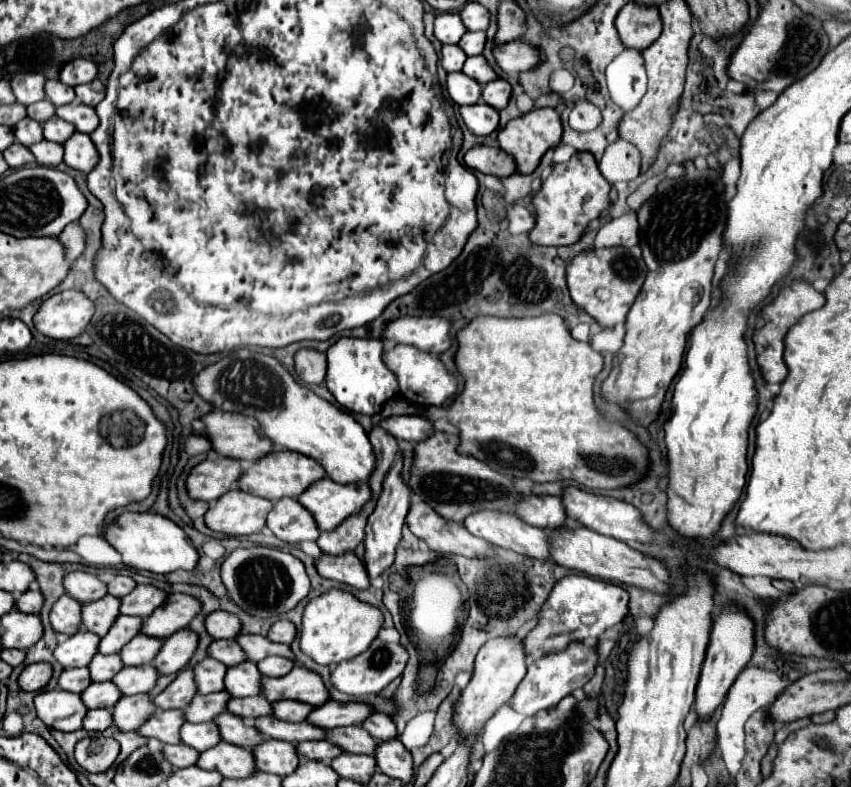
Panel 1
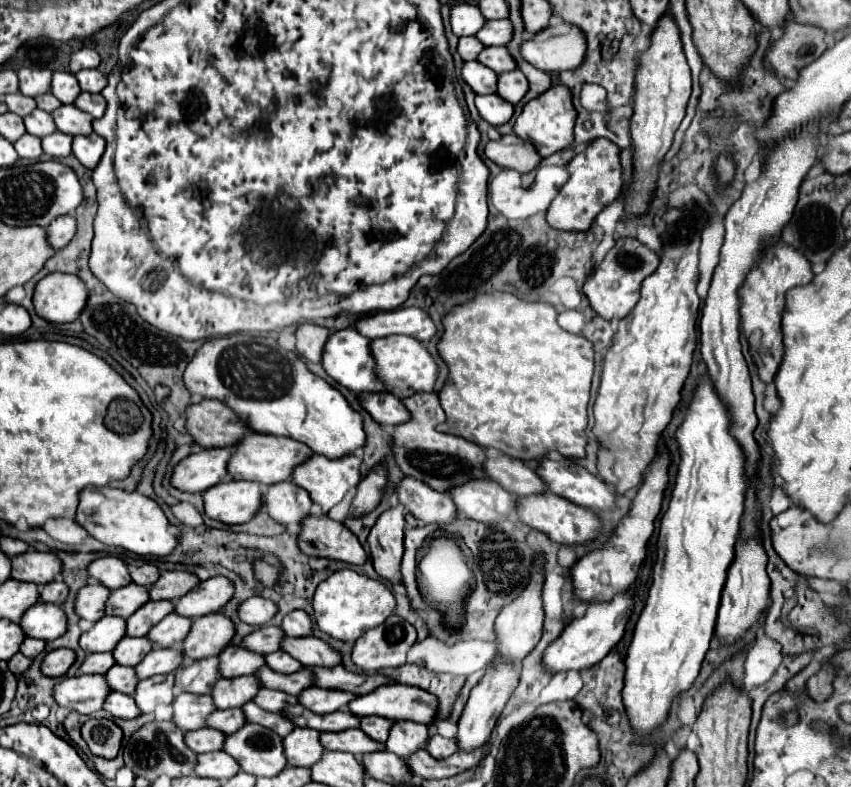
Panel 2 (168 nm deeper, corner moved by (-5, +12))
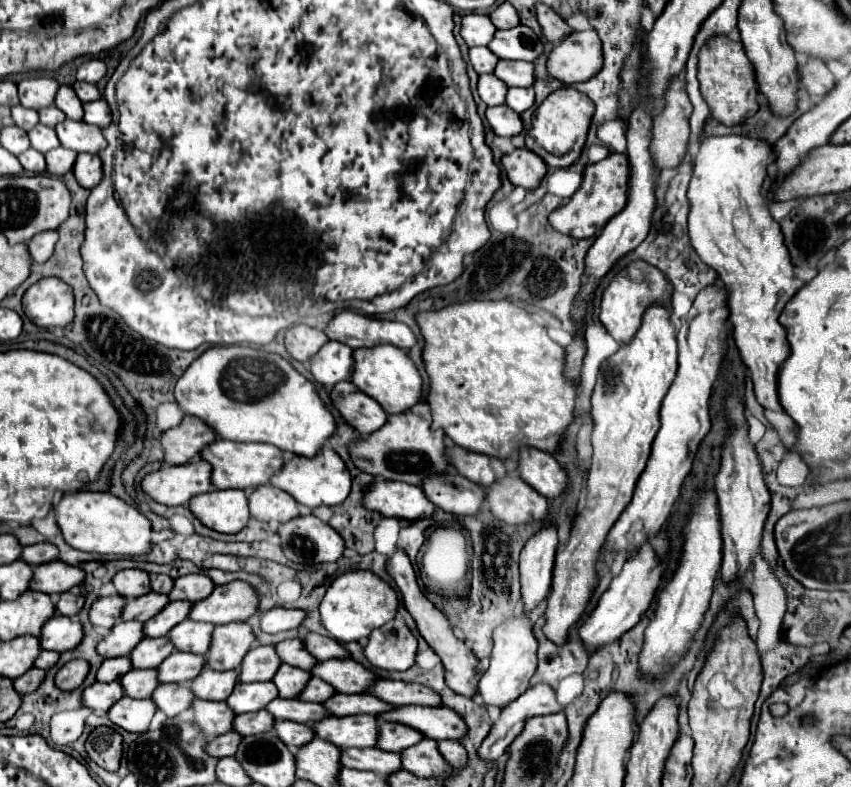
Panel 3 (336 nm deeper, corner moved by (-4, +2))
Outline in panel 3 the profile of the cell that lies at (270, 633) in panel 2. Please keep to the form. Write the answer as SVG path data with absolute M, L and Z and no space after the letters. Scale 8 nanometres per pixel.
M286 639L274 645L274 649L278 651L278 657L282 663L288 663L292 667L300 667L300 669L310 669L314 665L314 657L302 647L300 639Z

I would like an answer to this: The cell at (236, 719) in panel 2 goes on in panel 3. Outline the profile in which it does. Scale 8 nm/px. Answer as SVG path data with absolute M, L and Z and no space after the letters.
M256 711L256 713L246 713L246 715L236 715L232 721L232 731L238 735L254 735L254 733L264 733L270 731L274 723L274 717L268 711Z

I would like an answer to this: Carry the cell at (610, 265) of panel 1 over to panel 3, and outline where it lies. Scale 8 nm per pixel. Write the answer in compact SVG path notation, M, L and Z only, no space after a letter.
M636 259L628 267L624 267L622 271L618 271L612 277L612 281L608 283L608 287L602 291L598 319L604 323L606 331L618 343L628 343L634 337L634 333L638 331L640 323L642 323L642 313L652 303L662 303L662 305L670 307L668 279L666 279L666 275L658 267L654 267L654 265L646 263L646 261Z

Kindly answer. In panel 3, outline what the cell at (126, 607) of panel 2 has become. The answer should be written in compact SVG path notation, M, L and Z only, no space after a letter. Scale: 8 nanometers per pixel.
M148 593L136 599L128 599L122 609L122 621L148 621L168 603L166 595Z

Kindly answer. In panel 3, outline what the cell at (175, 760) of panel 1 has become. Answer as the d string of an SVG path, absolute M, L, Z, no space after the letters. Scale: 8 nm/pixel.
M230 731L230 733L224 733L224 735L218 735L216 739L212 739L210 743L206 743L206 753L208 755L214 755L216 759L222 759L222 757L230 757L236 753L236 747L240 743L240 735Z

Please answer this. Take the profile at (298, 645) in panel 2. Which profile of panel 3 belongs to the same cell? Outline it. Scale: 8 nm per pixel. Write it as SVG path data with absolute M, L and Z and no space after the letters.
M326 659L316 661L310 675L330 683L338 693L362 693L376 677L352 659Z

